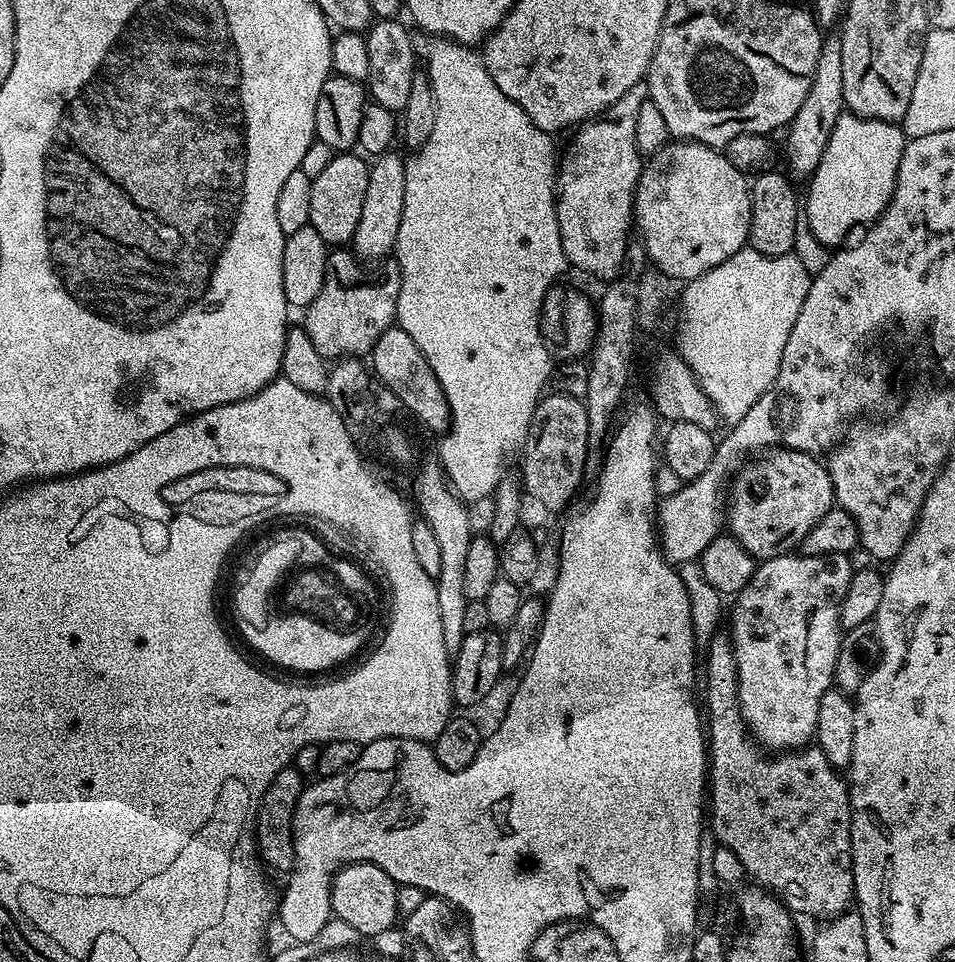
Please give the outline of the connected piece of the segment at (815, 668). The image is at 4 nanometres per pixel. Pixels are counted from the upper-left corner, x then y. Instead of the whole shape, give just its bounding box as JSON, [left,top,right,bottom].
[730,554,854,754]

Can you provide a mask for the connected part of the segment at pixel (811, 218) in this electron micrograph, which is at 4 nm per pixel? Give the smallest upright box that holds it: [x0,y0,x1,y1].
[806,110,906,246]

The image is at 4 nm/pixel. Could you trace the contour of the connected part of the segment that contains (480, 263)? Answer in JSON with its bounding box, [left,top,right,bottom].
[394,34,569,502]

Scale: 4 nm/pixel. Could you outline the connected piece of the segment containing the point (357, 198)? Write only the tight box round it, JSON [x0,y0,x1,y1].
[308,154,369,245]

